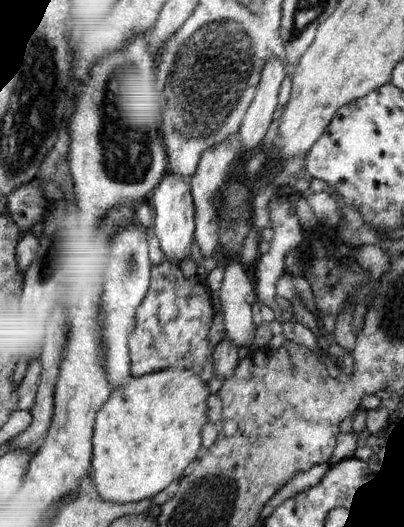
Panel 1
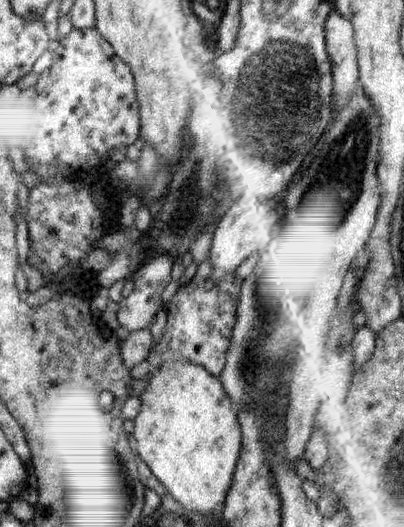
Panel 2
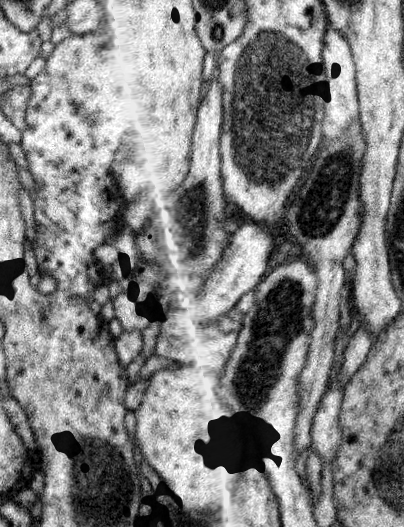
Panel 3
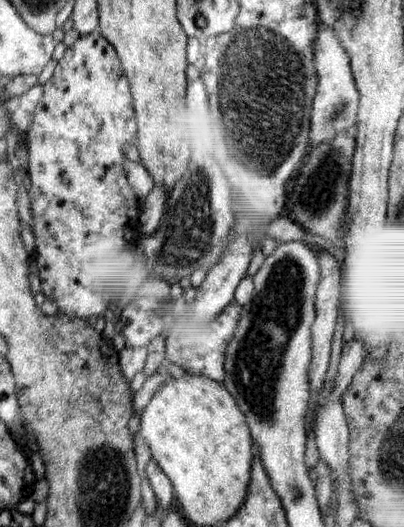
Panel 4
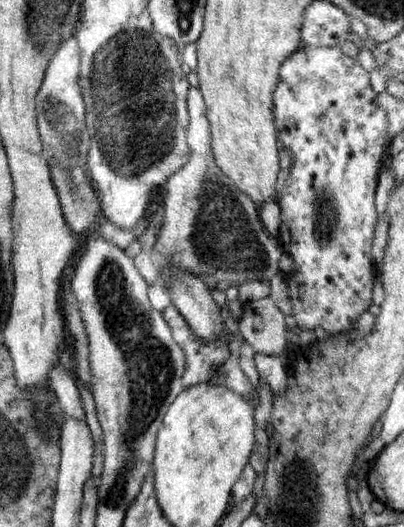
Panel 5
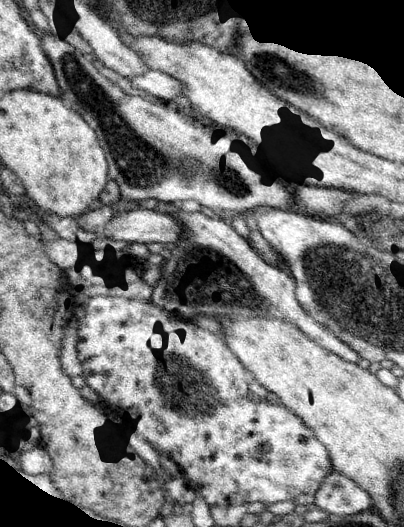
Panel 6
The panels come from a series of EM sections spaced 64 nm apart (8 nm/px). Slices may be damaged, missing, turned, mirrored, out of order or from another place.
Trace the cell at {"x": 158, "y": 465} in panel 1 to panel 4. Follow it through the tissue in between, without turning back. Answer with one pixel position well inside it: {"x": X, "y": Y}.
{"x": 197, "y": 438}

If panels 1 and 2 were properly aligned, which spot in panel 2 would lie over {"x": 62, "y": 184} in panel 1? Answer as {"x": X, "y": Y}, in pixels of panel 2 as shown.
{"x": 365, "y": 259}

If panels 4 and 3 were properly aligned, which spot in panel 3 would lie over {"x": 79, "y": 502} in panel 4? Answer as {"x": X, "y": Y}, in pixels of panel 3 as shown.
{"x": 78, "y": 495}

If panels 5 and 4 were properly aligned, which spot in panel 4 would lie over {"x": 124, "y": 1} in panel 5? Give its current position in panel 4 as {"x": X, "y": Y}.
{"x": 268, "y": 1}

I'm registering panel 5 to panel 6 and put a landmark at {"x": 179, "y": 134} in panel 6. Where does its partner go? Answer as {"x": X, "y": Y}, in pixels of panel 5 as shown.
{"x": 101, "y": 357}

